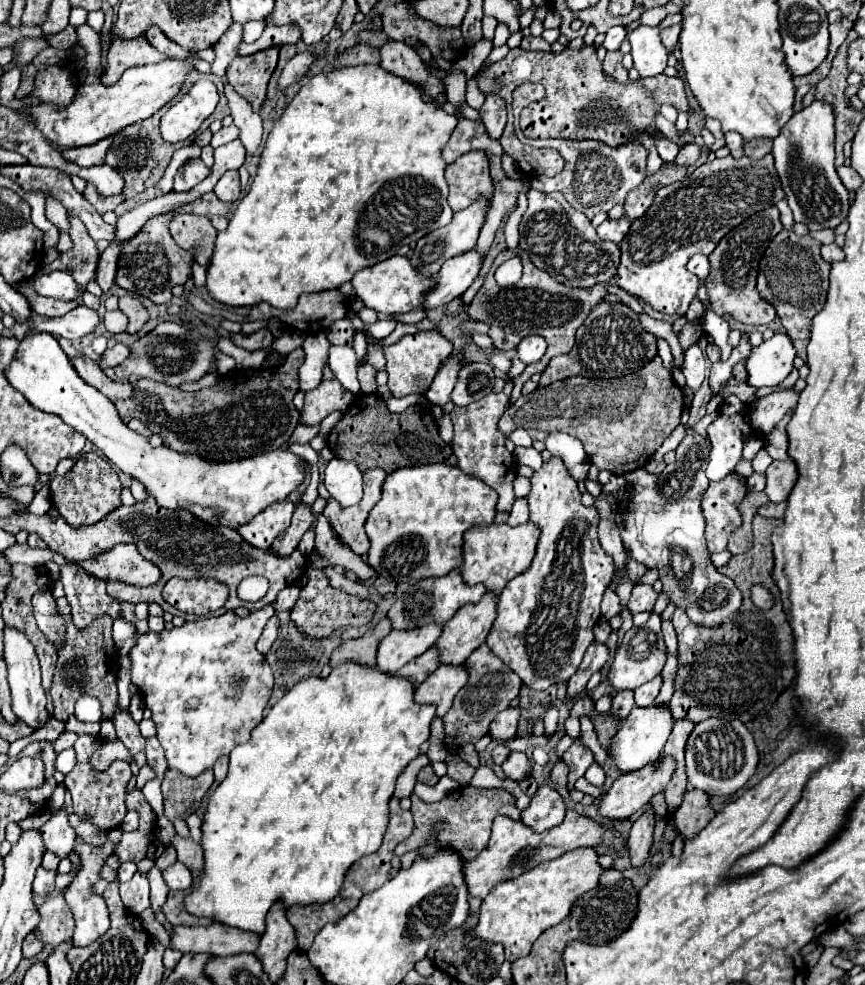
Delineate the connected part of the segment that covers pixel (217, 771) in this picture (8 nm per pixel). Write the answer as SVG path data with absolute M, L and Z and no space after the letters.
M222 757L216 765L214 765L214 785L220 785L224 781L228 773L228 757Z

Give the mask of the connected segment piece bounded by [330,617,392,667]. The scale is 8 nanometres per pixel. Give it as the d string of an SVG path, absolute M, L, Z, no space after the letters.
M384 617L376 627L372 627L368 633L364 633L358 639L346 639L342 641L342 645L338 649L334 649L330 663L332 667L344 663L344 661L358 661L364 665L376 665L376 651L378 651L378 643L382 641L382 637L386 637L392 631L392 625L388 621L388 617Z

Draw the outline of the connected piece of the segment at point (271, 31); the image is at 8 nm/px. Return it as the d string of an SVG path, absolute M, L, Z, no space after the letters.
M266 25L262 37L256 43L242 42L238 53L240 55L250 55L256 53L260 49L266 49L270 45L286 45L286 43L294 43L300 39L300 29L298 25Z

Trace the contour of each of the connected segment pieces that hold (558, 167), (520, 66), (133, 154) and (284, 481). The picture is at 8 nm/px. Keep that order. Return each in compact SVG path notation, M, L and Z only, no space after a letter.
M508 121L502 137L504 151L518 163L518 167L524 171L526 177L554 177L564 169L564 159L556 149L534 149L530 145L524 145L518 141L514 133L514 125Z
M590 45L582 49L564 49L560 53L524 51L516 47L504 59L482 67L474 79L484 95L498 95L508 103L508 107L512 101L512 87L518 87L526 81L546 85L546 97L536 101L538 103L533 102L534 105L532 103L520 113L520 127L526 137L590 137L590 133L586 133L586 125L578 125L578 117L582 117L582 105L596 105L598 137L612 147L638 139L636 131L652 131L656 127L654 113L658 111L658 103L650 97L650 93L644 91L638 81L630 85L606 81L602 75L602 63L596 57L596 49Z
M181 94L176 96L168 105L165 105L162 109L154 113L150 119L144 119L144 121L134 123L134 125L128 125L126 129L122 129L122 131L116 135L112 147L110 147L108 153L106 153L106 163L112 165L112 167L116 167L118 171L122 171L122 175L126 177L126 187L124 187L122 195L118 195L118 197L100 197L92 185L88 185L86 191L84 191L86 201L90 201L90 203L94 205L94 209L96 209L100 215L104 215L104 213L108 211L114 211L122 201L140 195L144 189L156 185L156 183L162 179L162 175L164 175L164 171L166 171L166 167L168 167L168 163L170 163L170 159L172 159L172 153L180 147L180 143L176 143L176 145L174 145L174 143L166 143L166 141L160 137L158 123L160 123L162 115L170 108L170 105L174 105L180 97Z
M50 333L26 335L14 361L6 369L6 377L34 407L62 417L70 427L82 431L116 469L142 481L160 507L188 509L202 521L238 529L270 503L286 499L290 491L304 481L306 467L302 465L302 457L290 453L288 449L266 451L242 461L210 463L200 455L176 453L164 445L156 449L150 447L142 435L122 423L114 403L104 397L104 393L98 393L98 389L86 385L86 381L78 377L58 339Z

